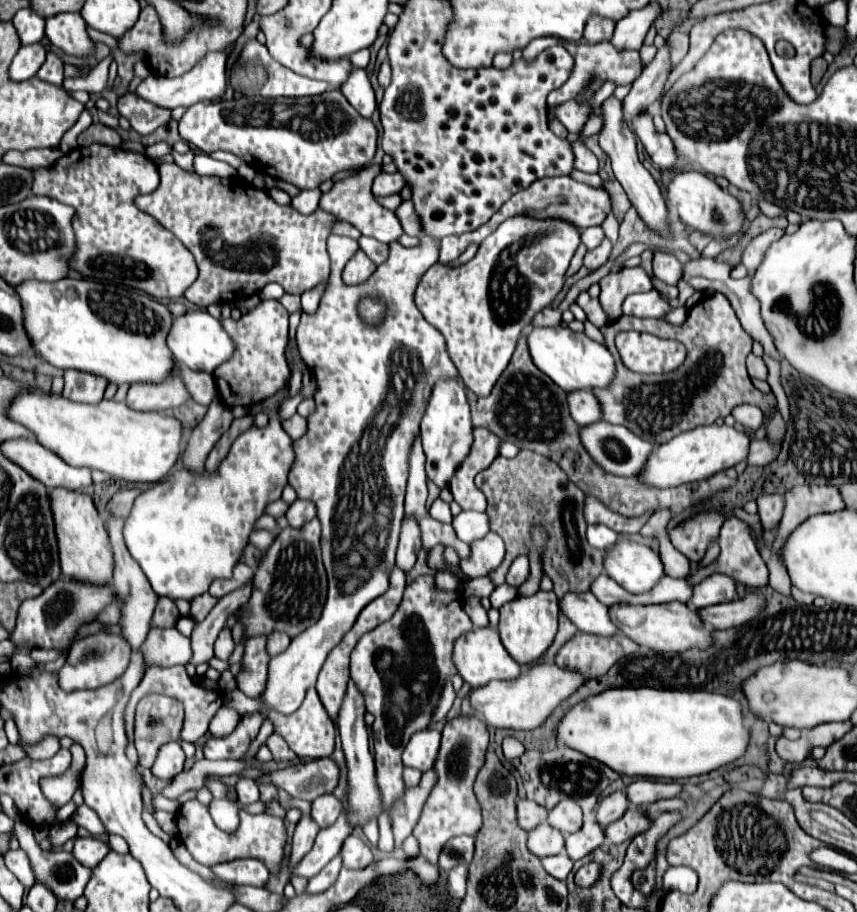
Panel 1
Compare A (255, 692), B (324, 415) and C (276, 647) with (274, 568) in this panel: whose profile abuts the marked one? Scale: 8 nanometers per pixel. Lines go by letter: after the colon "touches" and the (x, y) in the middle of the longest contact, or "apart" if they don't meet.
A: touches (258, 635)
B: touches (324, 600)
C: touches (280, 631)

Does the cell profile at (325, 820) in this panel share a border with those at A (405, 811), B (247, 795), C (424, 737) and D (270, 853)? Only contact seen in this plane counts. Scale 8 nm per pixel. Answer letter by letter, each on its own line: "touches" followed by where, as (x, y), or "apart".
A: apart
B: apart
C: apart
D: apart

